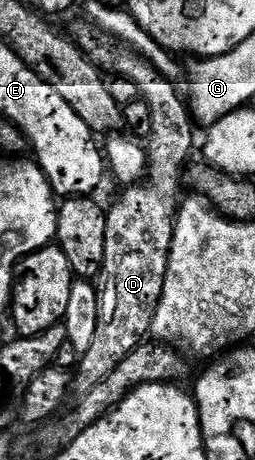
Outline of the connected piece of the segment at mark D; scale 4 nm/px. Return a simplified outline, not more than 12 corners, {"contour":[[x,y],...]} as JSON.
{"contour":[[84,21],[74,42],[153,113],[145,178],[106,208],[86,393],[148,338],[197,139],[176,84]]}

